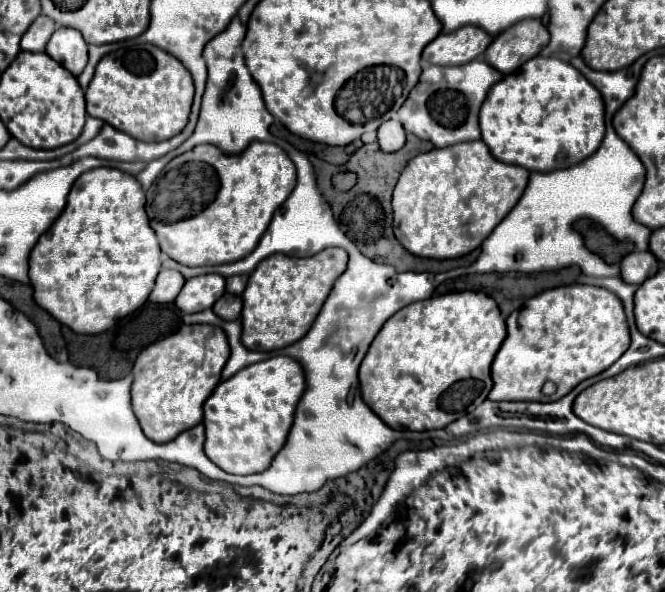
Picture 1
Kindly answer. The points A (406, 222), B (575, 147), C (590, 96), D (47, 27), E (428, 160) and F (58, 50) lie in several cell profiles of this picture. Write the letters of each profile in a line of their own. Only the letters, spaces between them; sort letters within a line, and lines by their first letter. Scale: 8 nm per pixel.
A E
B C
D
F

